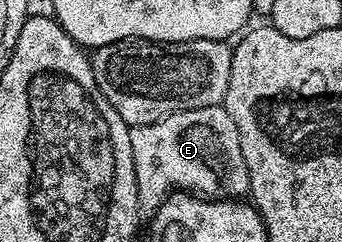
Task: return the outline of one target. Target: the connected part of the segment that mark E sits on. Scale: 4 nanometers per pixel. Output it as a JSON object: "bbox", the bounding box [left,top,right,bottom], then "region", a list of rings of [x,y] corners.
{"bbox":[129,104,249,214],"region":[[[224,104],[188,109],[167,115],[155,123],[135,125],[129,130],[131,155],[135,167],[137,203],[140,212],[152,214],[174,191],[184,191],[206,199],[241,199],[249,192],[249,172],[239,143],[239,127],[227,115]]]}

